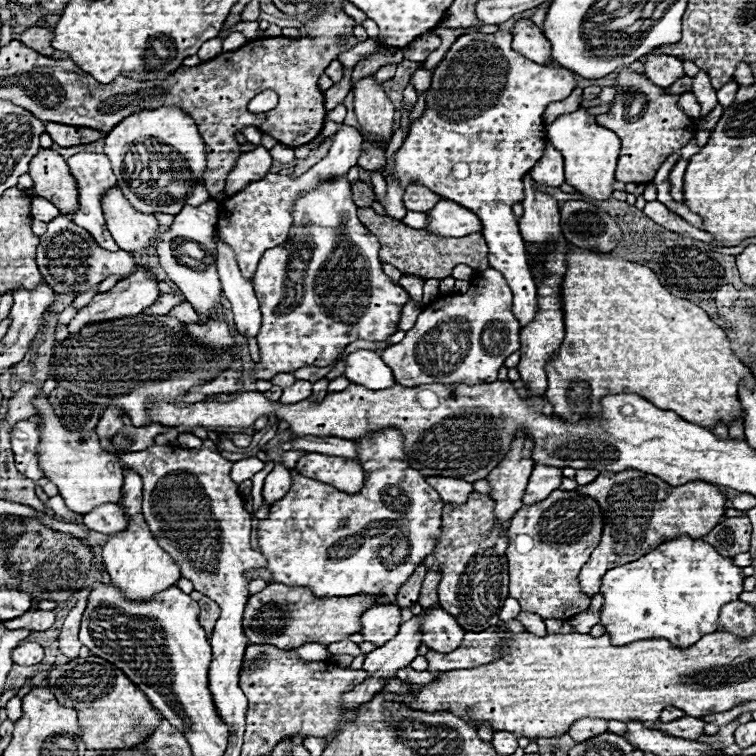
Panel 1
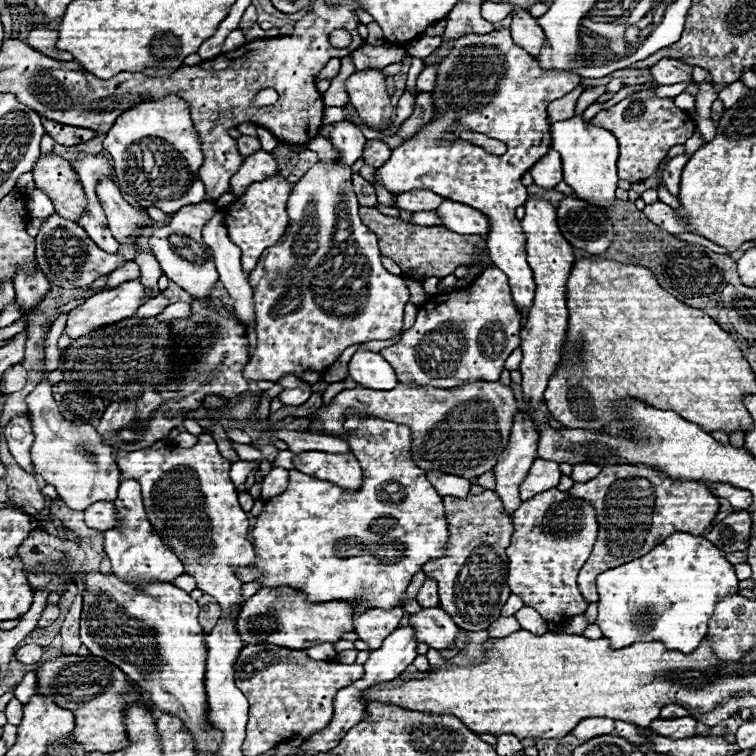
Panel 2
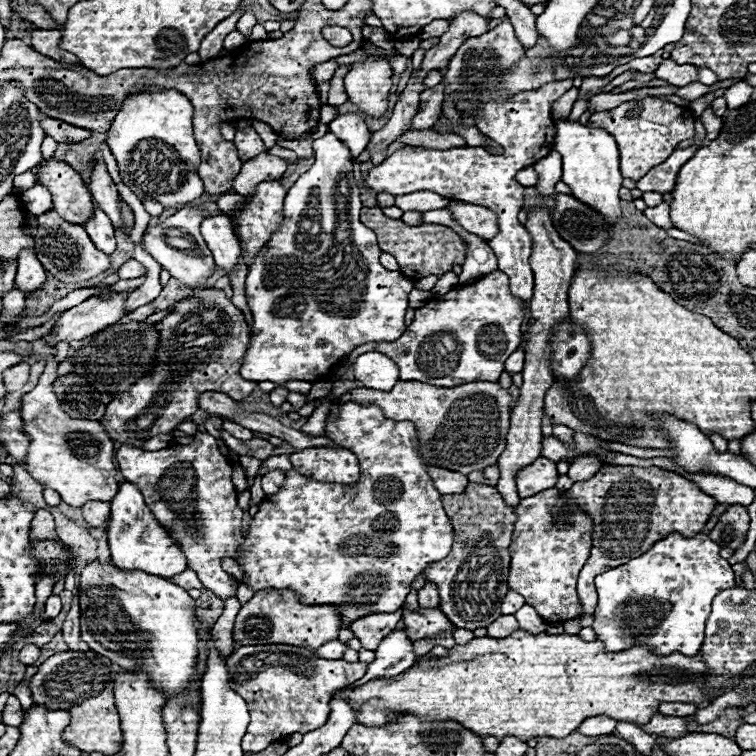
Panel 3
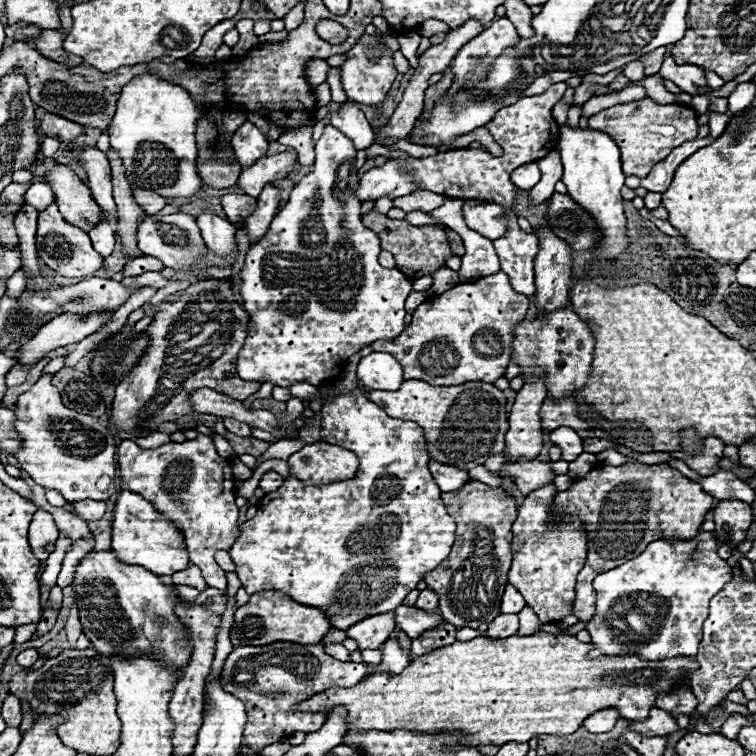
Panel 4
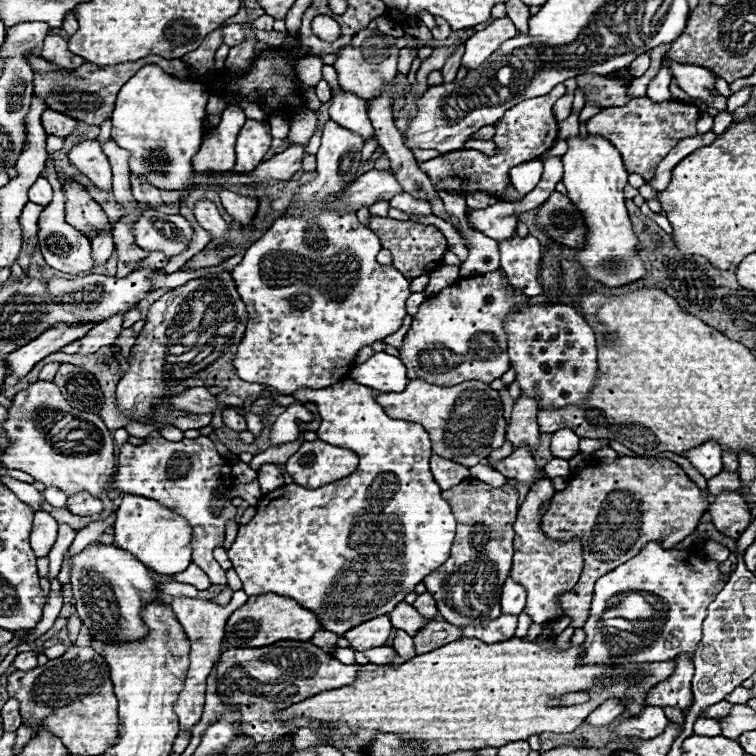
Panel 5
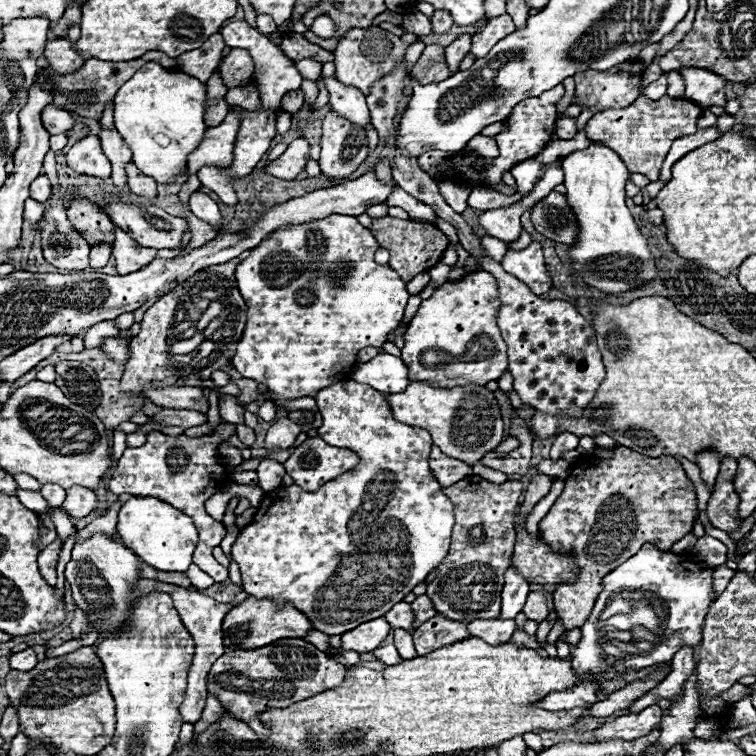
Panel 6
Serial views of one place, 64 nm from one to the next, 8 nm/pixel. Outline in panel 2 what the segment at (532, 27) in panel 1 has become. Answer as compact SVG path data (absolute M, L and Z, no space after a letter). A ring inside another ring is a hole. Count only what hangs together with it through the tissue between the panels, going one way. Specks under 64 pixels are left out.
M516 10L512 14L510 30L512 30L514 44L524 48L532 58L540 54L544 44L548 44L542 28L536 24L536 20L530 16L528 10Z

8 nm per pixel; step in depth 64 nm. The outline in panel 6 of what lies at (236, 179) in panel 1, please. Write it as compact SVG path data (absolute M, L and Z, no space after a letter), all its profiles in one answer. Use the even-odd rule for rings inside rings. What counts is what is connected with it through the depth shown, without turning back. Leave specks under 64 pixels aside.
M296 138L280 158L276 158L274 162L270 162L264 168L264 172L270 176L276 176L280 180L294 180L308 162L308 150L310 150L308 140Z

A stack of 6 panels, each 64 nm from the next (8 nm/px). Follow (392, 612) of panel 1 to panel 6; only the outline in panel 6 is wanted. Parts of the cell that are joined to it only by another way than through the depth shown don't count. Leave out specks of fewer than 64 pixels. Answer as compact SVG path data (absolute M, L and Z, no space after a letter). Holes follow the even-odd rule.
M384 616L380 620L364 622L352 632L342 634L342 650L356 650L360 654L372 652L384 642L388 632L390 632L390 624L384 620Z

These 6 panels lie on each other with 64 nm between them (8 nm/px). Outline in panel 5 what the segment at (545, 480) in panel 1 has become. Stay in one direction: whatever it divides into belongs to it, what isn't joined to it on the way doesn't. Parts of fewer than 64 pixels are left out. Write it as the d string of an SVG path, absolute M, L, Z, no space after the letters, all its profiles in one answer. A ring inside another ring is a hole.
M518 448L502 462L496 462L494 470L504 474L506 478L516 480L518 484L526 484L528 488L530 488L530 484L536 484L536 480L546 476L542 472L542 468L538 468L536 460L532 458L532 454L526 448Z

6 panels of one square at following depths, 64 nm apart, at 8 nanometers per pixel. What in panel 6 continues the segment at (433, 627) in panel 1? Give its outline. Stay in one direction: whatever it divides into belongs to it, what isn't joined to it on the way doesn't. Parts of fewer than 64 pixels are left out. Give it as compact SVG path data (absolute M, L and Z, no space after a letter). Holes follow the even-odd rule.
M406 602L394 604L392 610L384 618L392 624L392 628L404 628L408 632L414 630L414 612L412 612L410 604L406 604Z

